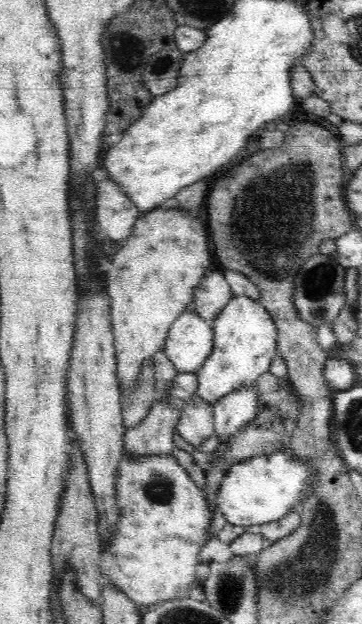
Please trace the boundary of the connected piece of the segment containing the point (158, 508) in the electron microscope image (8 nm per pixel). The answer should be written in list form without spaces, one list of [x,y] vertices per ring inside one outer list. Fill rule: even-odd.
[[[122,451],[122,459],[118,463],[118,479],[116,479],[116,500],[118,500],[118,510],[120,510],[120,519],[116,525],[115,535],[110,542],[102,545],[101,553],[101,574],[110,579],[111,583],[126,594],[126,596],[134,603],[146,608],[154,608],[160,606],[163,602],[172,600],[182,591],[182,589],[192,589],[201,585],[204,576],[204,567],[201,565],[199,553],[203,547],[211,539],[211,513],[210,506],[206,502],[206,496],[203,489],[196,485],[196,482],[190,478],[187,471],[177,462],[177,459],[171,454],[151,454],[151,455],[129,455]]]

